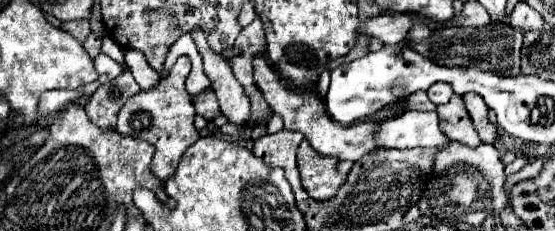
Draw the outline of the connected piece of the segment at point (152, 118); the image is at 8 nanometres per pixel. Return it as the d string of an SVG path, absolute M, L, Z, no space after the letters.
M179 56L179 60L169 70L167 76L163 76L153 88L139 90L135 96L131 96L131 100L123 104L117 116L117 126L115 126L117 132L131 138L147 140L155 146L151 170L159 180L167 180L175 172L175 166L179 164L183 152L199 138L199 132L193 126L195 108L191 104L189 92L185 90L185 80L189 76L189 70L191 70L191 62L187 60L187 56Z

